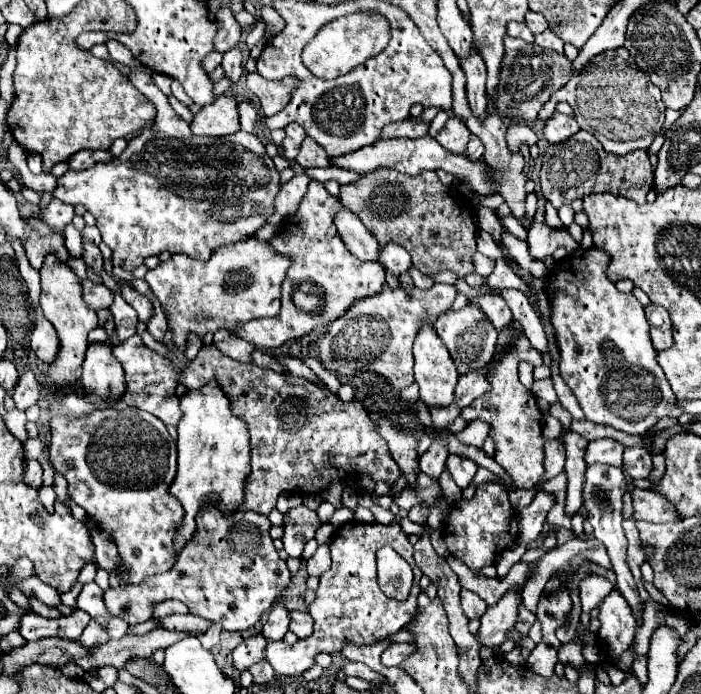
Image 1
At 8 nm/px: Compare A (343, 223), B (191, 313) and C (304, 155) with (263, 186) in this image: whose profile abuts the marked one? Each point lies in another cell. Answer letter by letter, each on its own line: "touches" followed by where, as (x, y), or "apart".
A: apart
B: touches (213, 252)
C: apart

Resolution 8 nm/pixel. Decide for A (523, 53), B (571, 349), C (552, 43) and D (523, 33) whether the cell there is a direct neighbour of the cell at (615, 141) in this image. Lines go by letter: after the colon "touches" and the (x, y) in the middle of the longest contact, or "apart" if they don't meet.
A: touches (551, 95)
B: apart
C: apart
D: apart

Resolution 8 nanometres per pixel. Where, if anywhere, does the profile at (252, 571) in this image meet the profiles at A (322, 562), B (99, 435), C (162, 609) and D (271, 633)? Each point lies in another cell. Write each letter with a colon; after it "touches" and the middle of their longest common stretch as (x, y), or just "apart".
A: apart
B: touches (154, 574)
C: touches (171, 599)
D: touches (273, 604)

